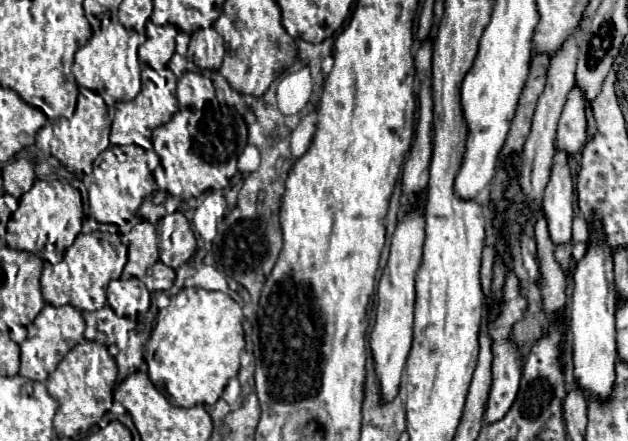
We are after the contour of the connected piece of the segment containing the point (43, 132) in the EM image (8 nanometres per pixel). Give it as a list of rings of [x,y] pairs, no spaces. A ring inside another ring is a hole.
[[[80,88],[74,117],[60,118],[54,124],[45,126],[38,132],[35,143],[44,154],[58,159],[68,171],[90,175],[94,160],[110,145],[109,136],[115,112],[116,109],[108,109],[98,93]],[[48,130],[52,132],[49,137]]]

